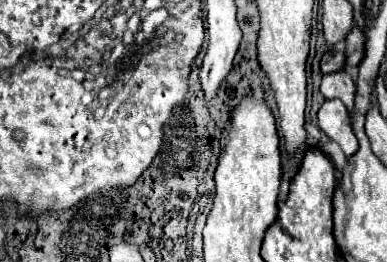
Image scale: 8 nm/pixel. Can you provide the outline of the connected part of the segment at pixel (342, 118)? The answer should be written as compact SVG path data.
M327 100L321 106L319 128L341 146L347 158L351 158L357 152L357 136L351 126L351 116L341 100Z

